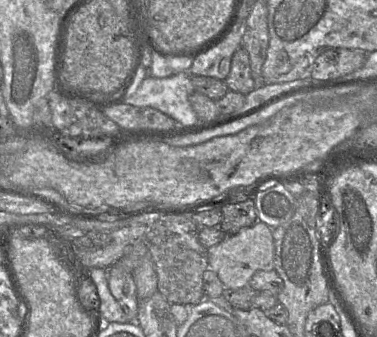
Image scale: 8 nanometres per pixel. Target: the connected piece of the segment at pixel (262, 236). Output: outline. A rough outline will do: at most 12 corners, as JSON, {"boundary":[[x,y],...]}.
{"boundary":[[258,220],[208,248],[224,288],[274,269],[272,228]]}

